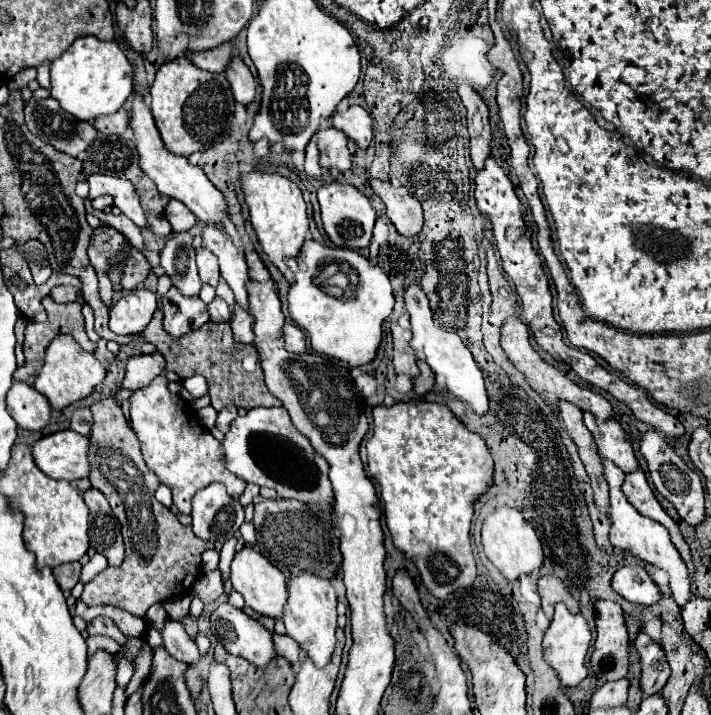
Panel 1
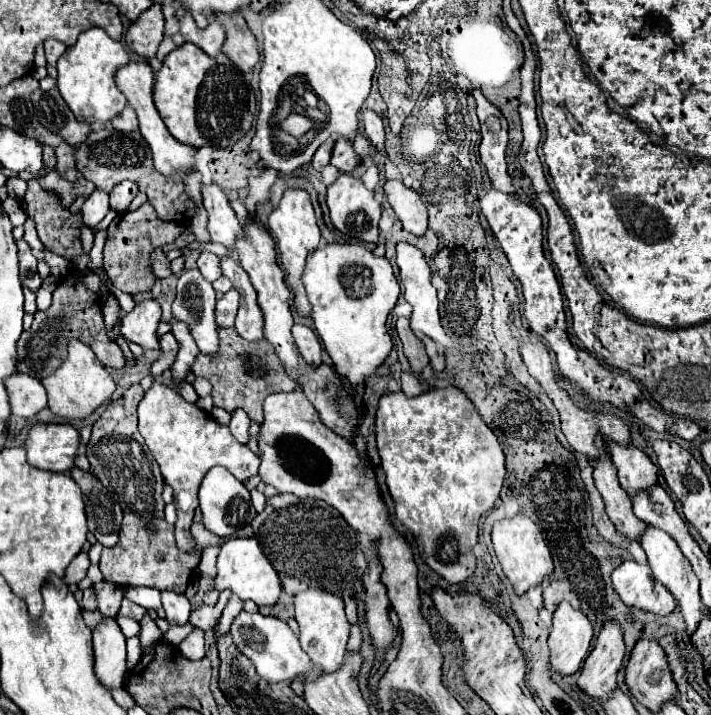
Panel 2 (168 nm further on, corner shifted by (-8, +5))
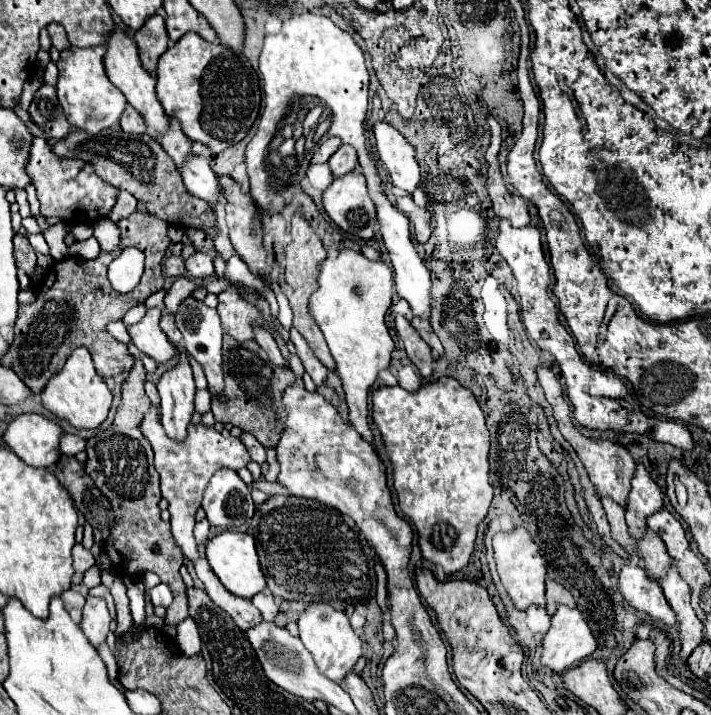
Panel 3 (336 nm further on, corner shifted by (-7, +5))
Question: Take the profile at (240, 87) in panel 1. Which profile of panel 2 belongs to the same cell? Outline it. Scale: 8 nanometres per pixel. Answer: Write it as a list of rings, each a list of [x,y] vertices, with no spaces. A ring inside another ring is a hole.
[[[237,11],[237,15],[217,15],[217,19],[225,27],[225,35],[227,35],[223,53],[243,73],[249,73],[259,61],[259,51],[257,51],[257,41],[249,31],[243,15]]]

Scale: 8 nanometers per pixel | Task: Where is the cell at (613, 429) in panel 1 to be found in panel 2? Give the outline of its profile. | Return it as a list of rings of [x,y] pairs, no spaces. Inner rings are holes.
[[[613,441],[609,443],[609,451],[611,451],[613,465],[619,471],[621,487],[629,497],[633,497],[637,491],[645,491],[657,485],[659,469],[651,463],[651,459],[643,451],[635,449],[633,445],[621,447]]]

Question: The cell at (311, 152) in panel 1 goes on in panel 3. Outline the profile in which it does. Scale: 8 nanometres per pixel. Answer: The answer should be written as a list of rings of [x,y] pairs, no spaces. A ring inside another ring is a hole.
[[[332,137],[332,139],[322,141],[320,147],[318,147],[318,151],[316,151],[314,157],[312,157],[312,163],[326,163],[326,161],[336,153],[336,149],[338,149],[340,145],[342,145],[342,141],[340,141],[338,137]]]

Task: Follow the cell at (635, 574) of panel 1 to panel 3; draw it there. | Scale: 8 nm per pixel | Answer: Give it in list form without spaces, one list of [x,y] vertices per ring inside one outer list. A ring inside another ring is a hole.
[[[628,563],[622,567],[618,577],[618,591],[624,601],[636,611],[644,611],[652,619],[664,621],[666,625],[676,623],[676,613],[668,605],[660,585],[648,575],[644,567]]]

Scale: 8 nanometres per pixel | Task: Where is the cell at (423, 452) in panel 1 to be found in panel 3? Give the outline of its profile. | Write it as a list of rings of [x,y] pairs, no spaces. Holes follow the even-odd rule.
[[[440,377],[434,383],[422,385],[416,393],[408,393],[400,385],[380,387],[372,393],[372,419],[382,433],[386,455],[392,465],[394,489],[398,493],[398,505],[404,517],[418,531],[418,545],[422,557],[440,565],[446,575],[460,571],[474,549],[476,529],[486,517],[494,489],[488,481],[488,451],[490,439],[484,423],[484,413],[470,389],[462,387],[452,377]]]

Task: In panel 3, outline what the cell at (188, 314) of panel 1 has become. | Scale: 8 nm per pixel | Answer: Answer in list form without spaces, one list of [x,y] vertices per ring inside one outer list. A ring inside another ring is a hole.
[[[178,347],[178,363],[170,367],[158,381],[162,399],[162,425],[172,439],[184,439],[186,427],[194,413],[194,375],[190,367],[190,355],[184,347]]]

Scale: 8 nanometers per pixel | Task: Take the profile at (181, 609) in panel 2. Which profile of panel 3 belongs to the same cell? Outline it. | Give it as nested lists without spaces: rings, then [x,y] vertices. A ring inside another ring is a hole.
[[[158,583],[158,585],[150,591],[150,597],[152,597],[152,603],[154,603],[154,605],[162,605],[162,607],[170,607],[172,601],[174,601],[172,591],[170,591],[164,583]]]

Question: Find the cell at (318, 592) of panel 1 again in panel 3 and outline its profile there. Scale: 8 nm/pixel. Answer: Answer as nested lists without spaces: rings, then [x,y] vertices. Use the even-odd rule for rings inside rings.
[[[310,603],[306,611],[298,619],[300,627],[300,639],[304,647],[312,653],[318,669],[332,681],[342,683],[344,675],[354,667],[358,657],[362,655],[362,639],[360,635],[350,627],[350,621],[344,611],[334,609],[328,603]]]

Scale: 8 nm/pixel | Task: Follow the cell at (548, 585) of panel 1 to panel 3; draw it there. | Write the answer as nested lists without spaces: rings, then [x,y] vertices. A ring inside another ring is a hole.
[[[546,581],[546,611],[548,611],[548,615],[554,615],[558,605],[576,607],[576,601],[566,587],[562,587],[556,581]]]

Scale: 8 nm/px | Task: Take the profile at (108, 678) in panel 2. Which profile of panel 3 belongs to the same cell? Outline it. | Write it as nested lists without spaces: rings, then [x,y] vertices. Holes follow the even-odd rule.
[[[86,597],[86,605],[84,605],[84,615],[82,615],[82,631],[86,635],[86,639],[98,649],[102,643],[106,643],[106,635],[110,633],[110,611],[104,603],[104,599],[96,599],[96,597]]]

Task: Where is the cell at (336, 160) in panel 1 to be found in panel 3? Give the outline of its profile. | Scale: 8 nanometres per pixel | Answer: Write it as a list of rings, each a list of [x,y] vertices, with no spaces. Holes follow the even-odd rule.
[[[342,145],[342,147],[328,159],[328,165],[330,165],[334,177],[342,177],[342,175],[350,173],[350,171],[358,165],[356,151],[354,151],[350,145]]]

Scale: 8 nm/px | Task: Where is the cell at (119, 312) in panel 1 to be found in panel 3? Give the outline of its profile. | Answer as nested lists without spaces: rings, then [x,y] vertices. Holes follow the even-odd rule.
[[[152,307],[146,311],[144,319],[136,325],[128,327],[128,333],[132,337],[132,343],[146,355],[150,355],[156,363],[164,363],[172,357],[176,357],[176,349],[172,343],[168,343],[166,335],[160,329],[160,309]]]

